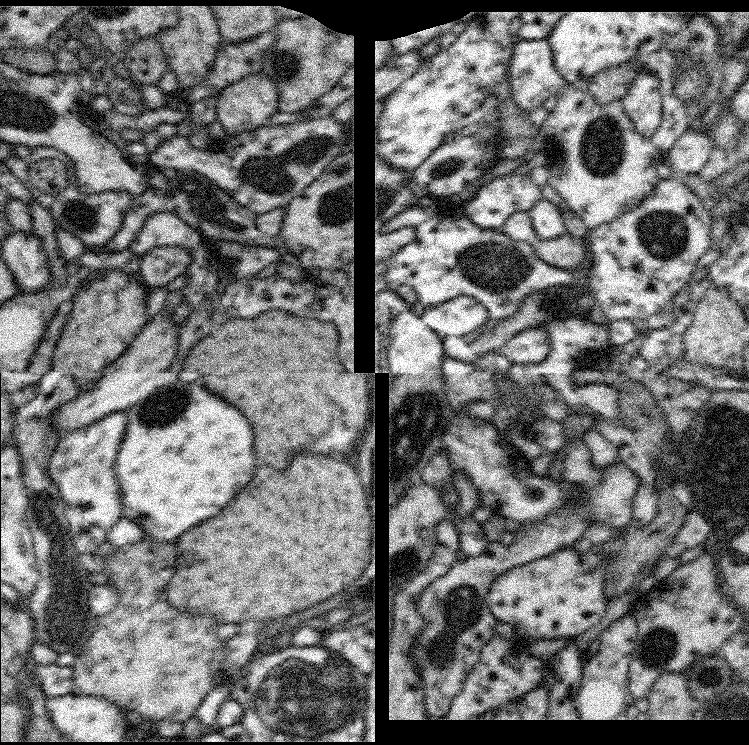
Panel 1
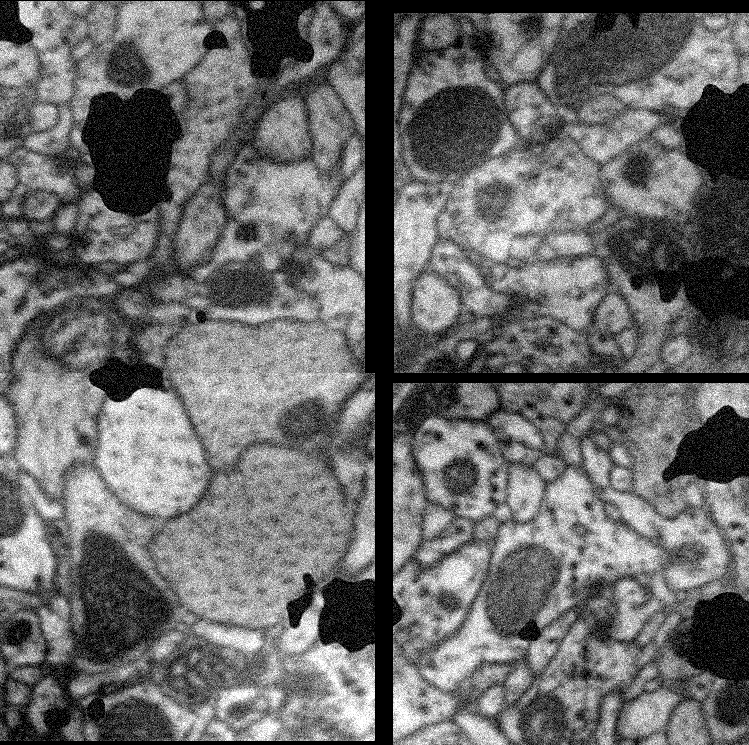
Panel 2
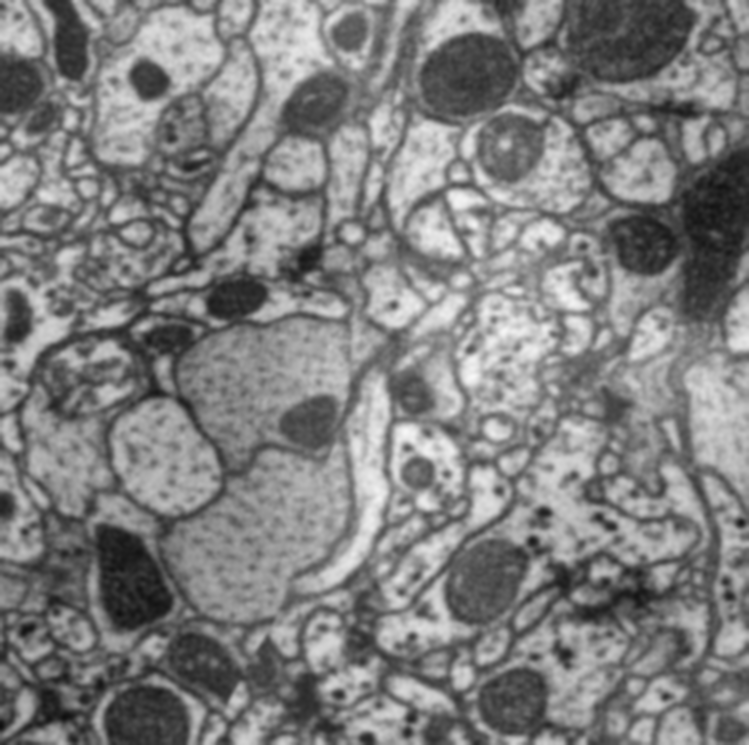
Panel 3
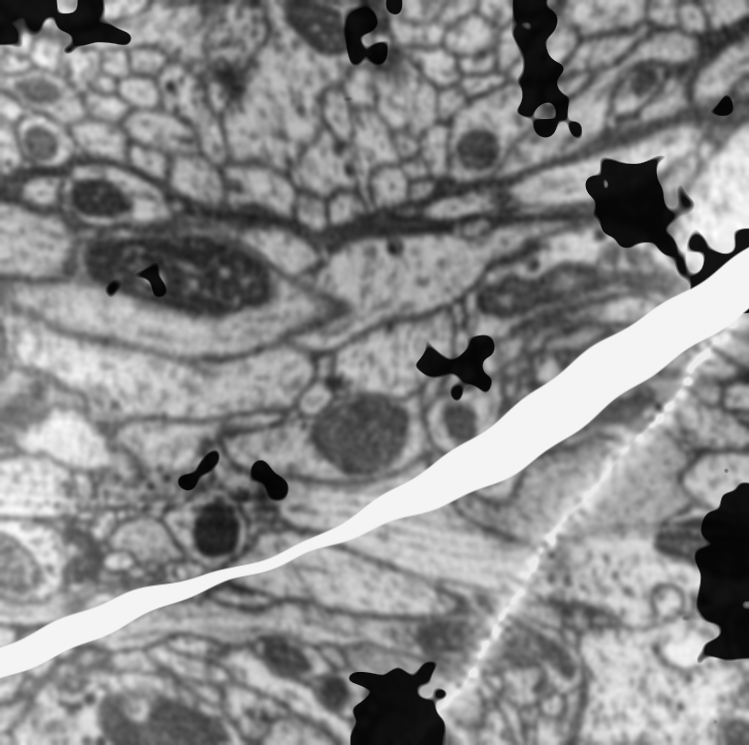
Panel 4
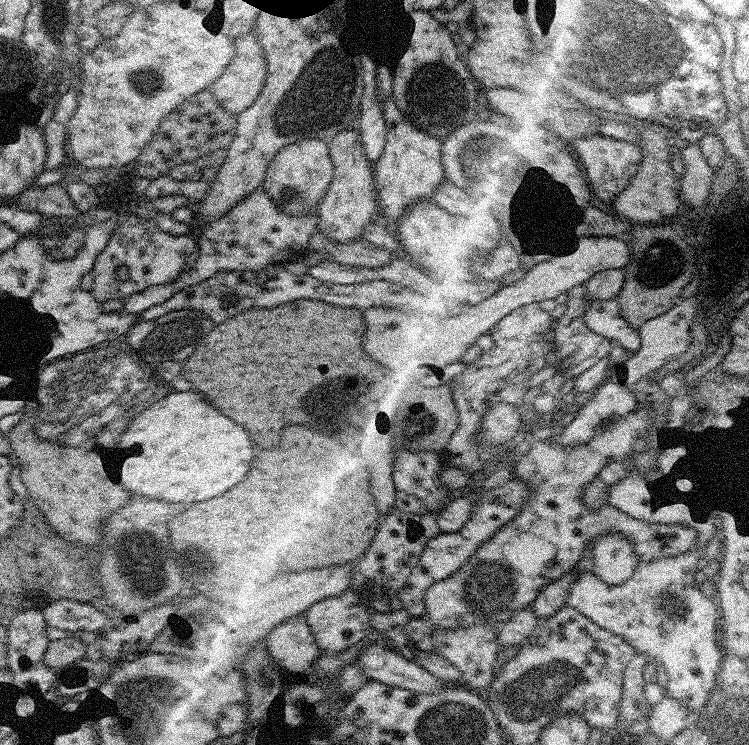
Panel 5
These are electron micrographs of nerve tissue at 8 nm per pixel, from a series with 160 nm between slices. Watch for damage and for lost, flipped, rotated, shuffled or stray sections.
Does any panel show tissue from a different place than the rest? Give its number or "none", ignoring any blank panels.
4

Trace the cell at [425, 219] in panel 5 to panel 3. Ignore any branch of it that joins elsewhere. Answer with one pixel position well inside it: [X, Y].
[430, 231]

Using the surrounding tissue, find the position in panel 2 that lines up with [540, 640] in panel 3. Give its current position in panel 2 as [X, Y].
[568, 647]

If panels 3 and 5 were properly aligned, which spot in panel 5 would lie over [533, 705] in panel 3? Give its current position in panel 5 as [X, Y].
[550, 713]

